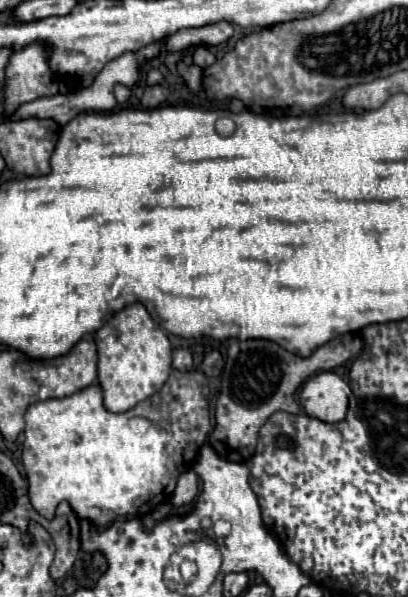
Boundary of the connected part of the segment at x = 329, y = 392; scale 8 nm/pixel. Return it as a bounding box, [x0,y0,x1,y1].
[300,372,350,422]

